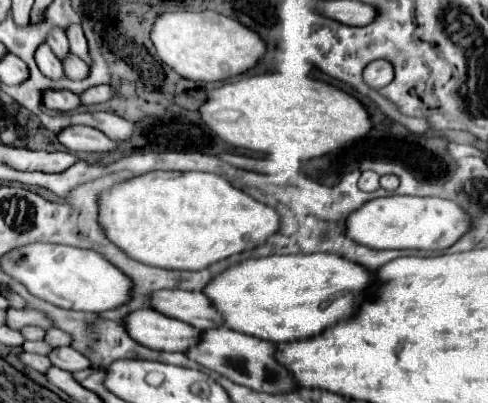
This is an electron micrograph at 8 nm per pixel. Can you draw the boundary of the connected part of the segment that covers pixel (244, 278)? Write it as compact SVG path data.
M287 254L287 256L267 256L267 258L247 258L239 264L229 266L201 290L217 314L221 316L225 328L235 328L235 332L247 332L255 338L281 342L281 340L301 340L311 338L335 322L351 316L361 300L363 288L373 282L373 274L357 264L347 264L335 254Z

